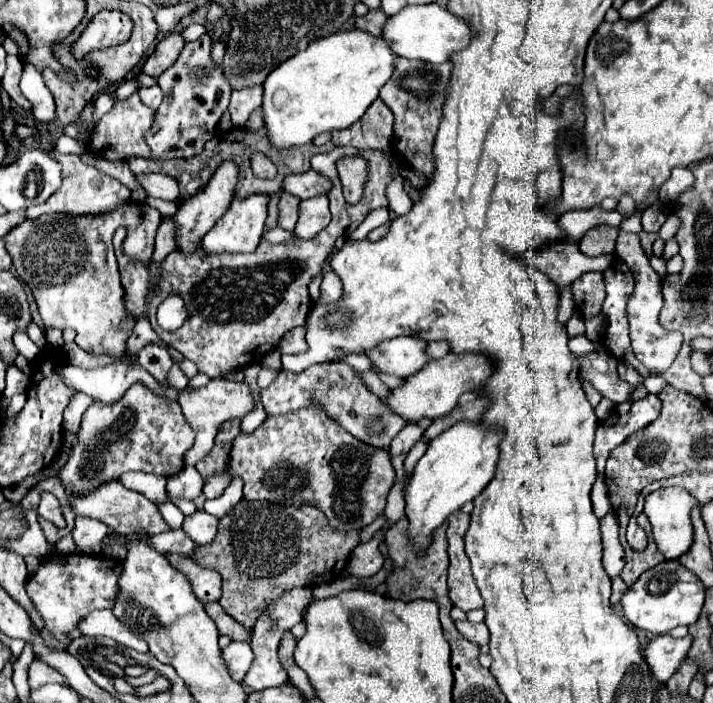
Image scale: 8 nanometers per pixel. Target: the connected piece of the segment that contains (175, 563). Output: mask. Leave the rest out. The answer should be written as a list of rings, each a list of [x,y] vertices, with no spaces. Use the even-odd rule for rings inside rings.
[[[170,553],[168,561],[170,561],[170,565],[174,569],[178,569],[180,573],[184,573],[188,577],[194,595],[202,603],[220,599],[220,595],[222,595],[222,579],[220,579],[220,575],[216,571],[200,567],[200,565],[192,563],[188,557],[176,555],[176,553]]]

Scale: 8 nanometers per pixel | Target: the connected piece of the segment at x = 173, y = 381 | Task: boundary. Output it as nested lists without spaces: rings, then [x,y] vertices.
[[[180,365],[172,366],[170,371],[166,373],[166,381],[168,381],[170,387],[176,387],[176,389],[186,389],[188,387],[188,377],[180,369]]]

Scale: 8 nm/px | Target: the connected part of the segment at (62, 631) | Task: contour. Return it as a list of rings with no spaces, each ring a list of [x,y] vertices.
[[[48,555],[48,561],[44,561],[26,583],[28,597],[46,623],[46,627],[42,629],[46,645],[64,649],[70,643],[66,633],[76,629],[80,619],[84,619],[94,609],[110,609],[114,605],[114,599],[118,597],[118,579],[122,571],[122,563],[110,557]]]

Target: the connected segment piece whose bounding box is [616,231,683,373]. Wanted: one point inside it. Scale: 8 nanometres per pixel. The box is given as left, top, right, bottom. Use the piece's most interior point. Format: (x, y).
(652, 345)

